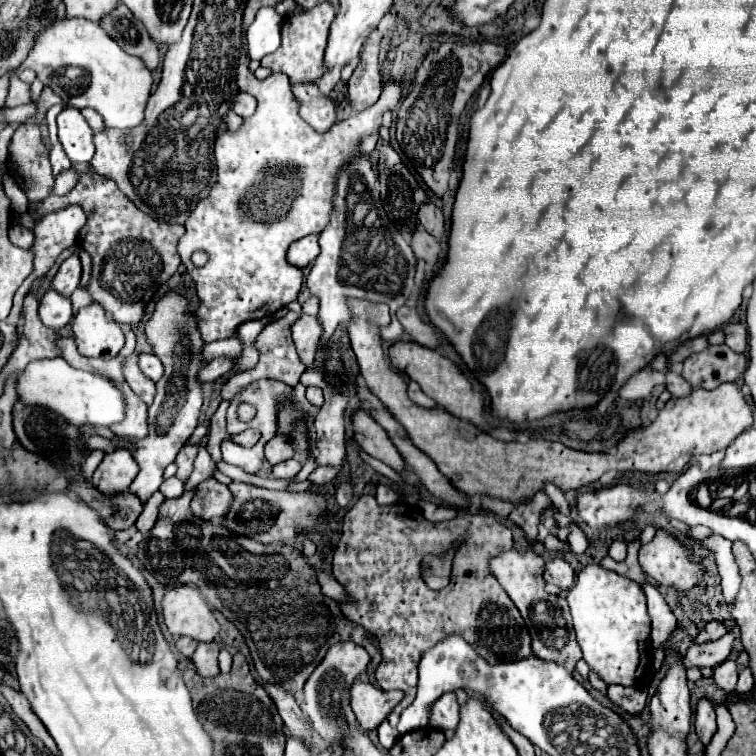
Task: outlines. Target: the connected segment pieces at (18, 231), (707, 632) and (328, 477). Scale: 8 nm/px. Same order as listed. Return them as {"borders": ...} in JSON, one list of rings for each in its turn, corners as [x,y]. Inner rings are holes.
{"borders":[[[[16,224],[10,228],[10,240],[22,248],[30,248],[34,242],[34,232],[24,228],[22,224]]],[[[708,622],[702,630],[700,630],[700,634],[694,638],[694,644],[704,644],[704,642],[712,642],[712,640],[718,640],[718,638],[722,638],[726,634],[726,628],[724,628],[724,624],[720,624],[720,622]]],[[[318,466],[318,468],[308,476],[308,480],[310,480],[316,488],[322,488],[324,484],[332,482],[334,478],[336,478],[336,468],[332,470],[332,468],[324,468],[324,466]]]]}

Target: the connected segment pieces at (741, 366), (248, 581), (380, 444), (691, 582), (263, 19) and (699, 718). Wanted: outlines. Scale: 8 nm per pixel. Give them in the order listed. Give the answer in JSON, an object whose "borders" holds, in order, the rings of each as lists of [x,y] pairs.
{"borders":[[[[726,344],[722,346],[710,346],[698,354],[692,354],[684,360],[684,368],[682,368],[682,376],[684,380],[688,380],[692,384],[692,388],[716,388],[724,382],[734,382],[738,376],[744,374],[746,370],[746,356],[744,354],[736,354],[732,352]]],[[[184,492],[180,498],[166,500],[160,504],[160,514],[154,524],[154,528],[146,534],[146,538],[138,544],[136,558],[140,562],[140,568],[150,572],[160,584],[194,584],[202,590],[206,600],[212,608],[220,610],[230,622],[238,626],[242,636],[246,638],[246,644],[250,648],[256,672],[260,678],[268,684],[282,686],[288,692],[302,690],[308,676],[316,670],[316,666],[322,662],[326,650],[338,642],[338,640],[350,640],[358,646],[364,646],[370,654],[370,664],[376,668],[380,662],[380,648],[378,640],[366,632],[362,626],[354,626],[352,620],[348,620],[340,610],[338,604],[322,594],[320,584],[316,580],[316,570],[308,564],[308,560],[292,546],[286,544],[260,544],[246,536],[230,534],[226,528],[216,528],[214,524],[194,518],[190,510],[190,500],[194,492]]],[[[364,410],[354,412],[352,418],[350,418],[350,422],[352,422],[352,428],[354,428],[352,440],[364,452],[368,452],[372,458],[382,460],[384,464],[388,464],[396,472],[400,472],[400,470],[406,468],[406,464],[402,462],[402,456],[398,454],[398,450],[390,442],[386,430],[382,430],[382,426],[378,426]]],[[[660,528],[656,532],[656,536],[648,544],[640,546],[638,562],[640,562],[640,566],[642,566],[642,570],[644,570],[646,576],[654,578],[660,586],[674,588],[678,592],[694,588],[696,584],[702,582],[704,574],[708,572],[708,568],[700,560],[694,560],[694,554],[690,552],[690,548],[686,544],[682,544],[682,540],[674,538],[674,534],[668,532],[668,530],[664,530],[664,528]]],[[[274,8],[258,10],[256,20],[246,30],[248,54],[252,60],[262,60],[280,46],[280,22],[282,16]]],[[[702,700],[698,704],[696,718],[694,718],[694,728],[696,728],[696,734],[698,734],[700,742],[704,746],[708,746],[708,742],[712,740],[712,736],[716,732],[716,714],[714,714],[714,708],[710,706],[708,700]]]]}

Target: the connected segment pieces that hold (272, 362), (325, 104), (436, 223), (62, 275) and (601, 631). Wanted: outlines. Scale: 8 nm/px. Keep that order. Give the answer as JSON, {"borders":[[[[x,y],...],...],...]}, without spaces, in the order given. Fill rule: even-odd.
{"borders":[[[[288,312],[284,318],[276,320],[276,322],[270,322],[264,326],[264,330],[258,334],[256,338],[256,348],[260,352],[260,360],[256,364],[256,368],[248,370],[248,372],[242,372],[242,374],[234,374],[224,386],[222,386],[222,398],[224,400],[230,400],[234,398],[234,394],[238,394],[238,390],[254,380],[260,380],[260,378],[274,378],[274,380],[280,380],[288,386],[296,386],[298,380],[300,380],[300,374],[306,370],[304,364],[300,362],[298,358],[298,352],[296,352],[296,346],[288,334],[288,326],[298,318],[300,314],[294,314],[294,312]]],[[[294,84],[292,92],[300,102],[300,116],[320,134],[328,132],[336,122],[336,104],[324,96],[316,84]]],[[[426,200],[426,204],[420,206],[420,210],[418,210],[418,220],[420,220],[420,224],[422,224],[432,236],[442,238],[442,234],[444,234],[444,216],[440,214],[440,210],[438,210],[430,200]]],[[[72,254],[60,264],[56,276],[52,278],[52,288],[62,296],[70,296],[80,286],[80,274],[82,274],[80,258]]],[[[586,566],[578,578],[576,584],[568,590],[568,606],[574,620],[576,640],[584,652],[584,660],[606,684],[620,684],[620,686],[634,686],[638,676],[644,676],[644,670],[648,666],[648,654],[650,654],[650,616],[646,612],[646,594],[642,588],[628,580],[618,576],[616,572],[604,570],[600,566]]]]}

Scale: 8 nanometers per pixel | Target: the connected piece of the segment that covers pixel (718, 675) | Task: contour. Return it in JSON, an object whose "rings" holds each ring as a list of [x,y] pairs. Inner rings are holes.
{"rings":[[[724,660],[720,666],[714,668],[714,684],[722,692],[732,694],[734,688],[736,688],[736,680],[738,680],[738,670],[736,670],[734,660]]]}

